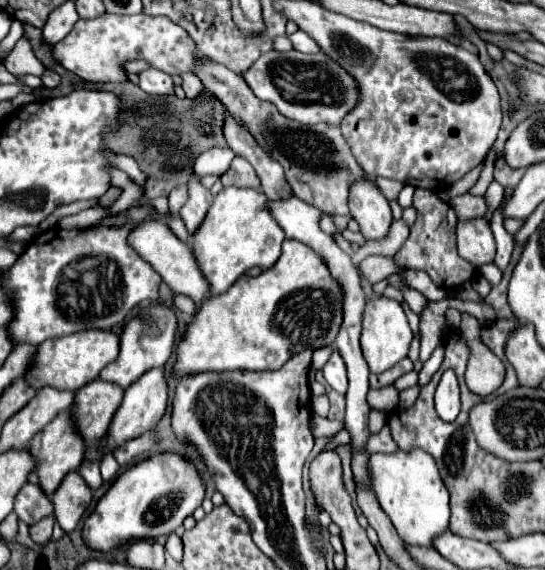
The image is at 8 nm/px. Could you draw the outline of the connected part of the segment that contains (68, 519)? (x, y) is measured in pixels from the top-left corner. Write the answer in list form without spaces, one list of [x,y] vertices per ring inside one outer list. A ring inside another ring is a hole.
[[[77,470],[69,472],[63,482],[59,484],[59,488],[55,490],[51,502],[55,508],[55,520],[61,526],[61,530],[65,534],[73,532],[79,524],[79,520],[83,518],[85,510],[91,504],[91,488],[85,484],[85,480],[81,478],[81,474]]]

